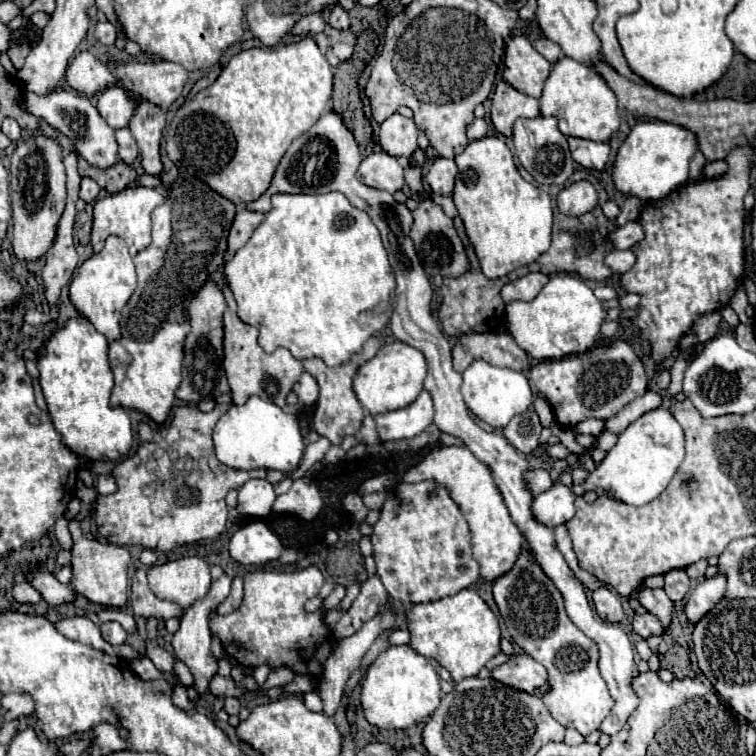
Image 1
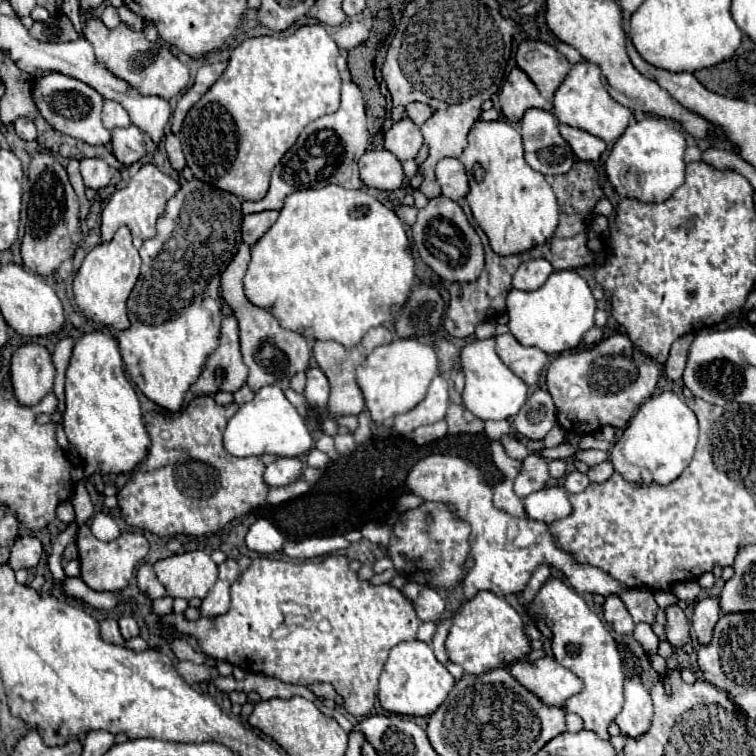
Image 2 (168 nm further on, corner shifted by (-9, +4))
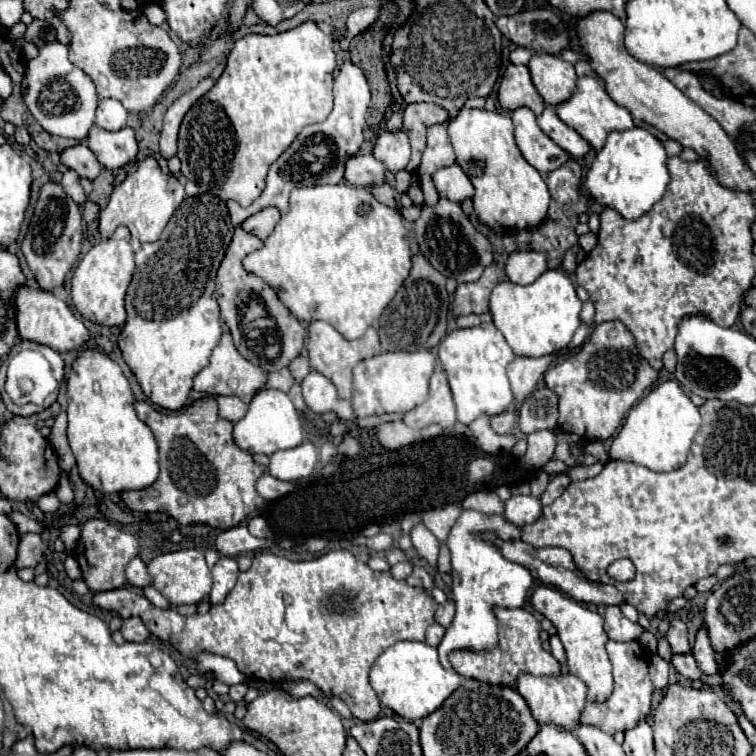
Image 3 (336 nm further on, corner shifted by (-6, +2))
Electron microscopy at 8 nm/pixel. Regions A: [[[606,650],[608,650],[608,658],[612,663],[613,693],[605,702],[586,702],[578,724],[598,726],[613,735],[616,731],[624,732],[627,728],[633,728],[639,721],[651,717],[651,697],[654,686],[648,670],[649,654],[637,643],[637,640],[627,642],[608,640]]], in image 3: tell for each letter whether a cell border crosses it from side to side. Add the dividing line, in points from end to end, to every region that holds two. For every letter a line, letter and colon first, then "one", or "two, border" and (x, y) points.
A: one

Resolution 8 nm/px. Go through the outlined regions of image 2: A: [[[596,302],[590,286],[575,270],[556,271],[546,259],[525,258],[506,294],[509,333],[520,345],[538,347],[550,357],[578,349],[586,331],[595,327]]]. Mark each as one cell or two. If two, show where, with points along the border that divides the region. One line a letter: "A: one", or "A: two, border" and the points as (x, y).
A: two, border (553, 270), (545, 281), (533, 290), (512, 288)

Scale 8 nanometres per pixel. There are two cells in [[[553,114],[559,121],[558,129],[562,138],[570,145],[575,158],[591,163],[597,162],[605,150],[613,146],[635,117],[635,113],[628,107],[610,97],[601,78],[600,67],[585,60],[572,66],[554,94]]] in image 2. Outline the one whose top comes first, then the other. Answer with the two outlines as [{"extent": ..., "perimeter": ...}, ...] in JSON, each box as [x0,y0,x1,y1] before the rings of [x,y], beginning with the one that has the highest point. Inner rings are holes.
[{"extent":[553,60,635,148],"perimeter":[[[585,60],[583,63],[572,66],[566,79],[554,94],[553,114],[559,123],[586,131],[590,135],[602,139],[609,148],[624,133],[626,127],[635,117],[635,113],[628,107],[620,105],[610,97],[606,86],[604,86],[603,78],[601,78],[600,67]]]},{"extent":[558,123,609,162],"perimeter":[[[559,123],[558,129],[562,138],[570,145],[577,160],[597,162],[601,158],[600,156],[605,153],[605,150],[609,149],[602,139],[598,139],[598,137],[594,137],[594,135],[582,131],[582,129],[575,129],[565,123]]]}]

